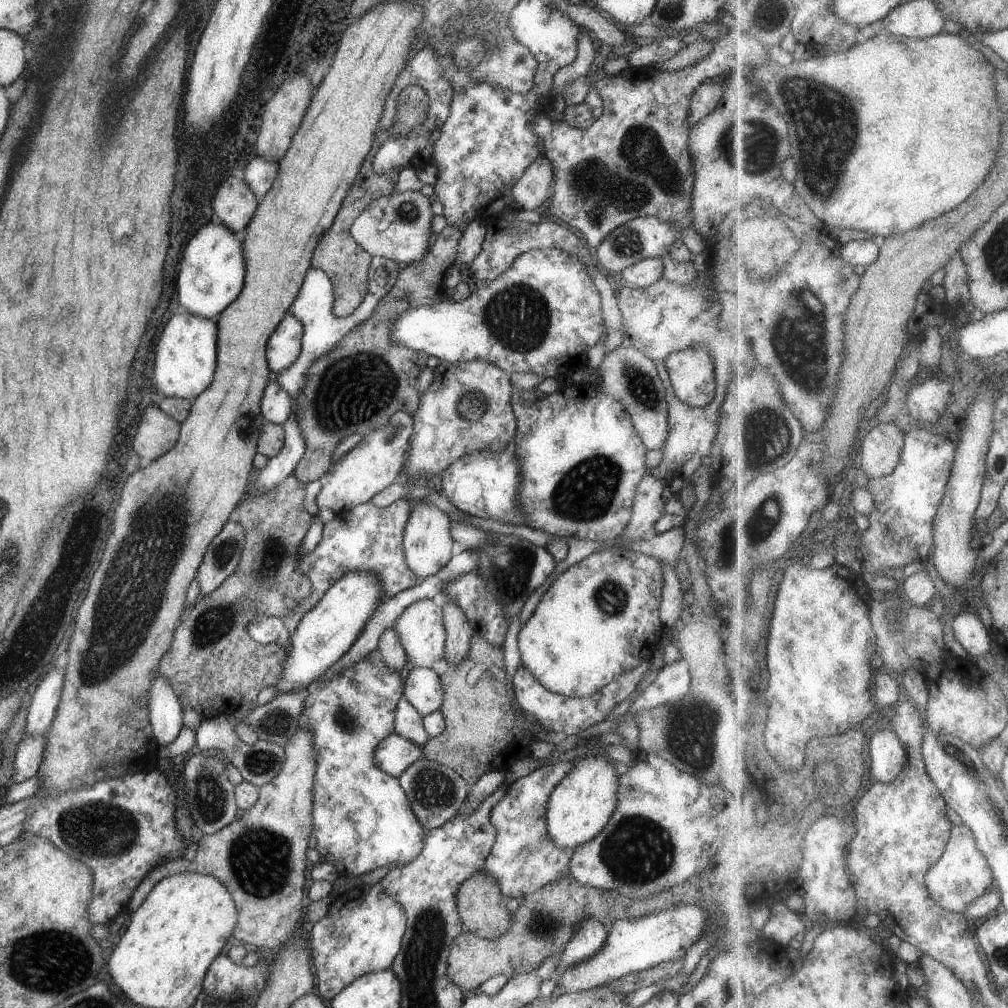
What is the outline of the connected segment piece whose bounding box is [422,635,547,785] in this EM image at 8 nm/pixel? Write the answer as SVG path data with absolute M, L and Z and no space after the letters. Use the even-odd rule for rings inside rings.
M473 635L467 657L457 665L449 665L448 670L441 675L441 681L445 695L440 711L445 718L445 731L437 737L430 738L423 746L422 752L428 760L454 769L469 785L478 782L478 779L487 772L506 772L514 760L530 755L530 744L540 741L537 734L547 733L540 723L535 723L530 717L525 717L520 708L518 713L514 711L506 685L503 648L491 645L481 636ZM474 668L484 670L484 674L478 678L478 681L474 679L470 684L468 678Z

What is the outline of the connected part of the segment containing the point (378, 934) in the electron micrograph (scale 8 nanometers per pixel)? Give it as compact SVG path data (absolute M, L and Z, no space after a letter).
M364 883L357 888L339 895L331 902L326 915L315 922L309 932L309 956L312 959L316 986L322 1000L330 1004L331 1000L343 988L362 975L391 968L394 958L400 952L401 942L407 927L407 916L402 905L394 895L388 895L378 883Z

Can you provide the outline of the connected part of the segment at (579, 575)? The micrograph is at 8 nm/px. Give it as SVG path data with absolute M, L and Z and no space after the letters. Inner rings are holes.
M612 547L570 566L546 590L537 608L521 626L517 641L522 666L553 693L585 697L598 692L642 662L650 662L666 633L666 626L659 615L664 584L663 566L660 564L643 552Z

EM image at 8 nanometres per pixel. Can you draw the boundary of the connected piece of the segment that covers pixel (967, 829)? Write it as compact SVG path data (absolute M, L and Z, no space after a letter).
M955 825L946 854L927 874L927 883L932 896L945 909L964 914L975 900L997 888L995 870L980 850L978 839L970 825Z

